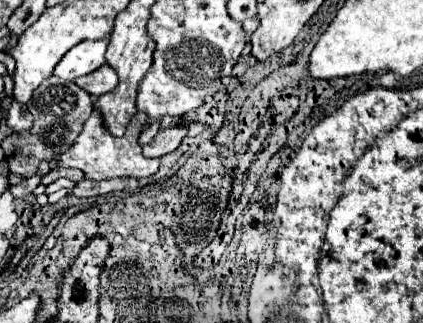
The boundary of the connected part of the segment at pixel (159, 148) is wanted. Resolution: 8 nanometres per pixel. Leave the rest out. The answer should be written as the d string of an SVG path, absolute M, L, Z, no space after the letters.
M176 125L176 127L170 127L170 129L160 131L142 149L144 149L146 157L164 157L166 153L172 153L182 143L184 137L186 137L186 127L184 125Z

